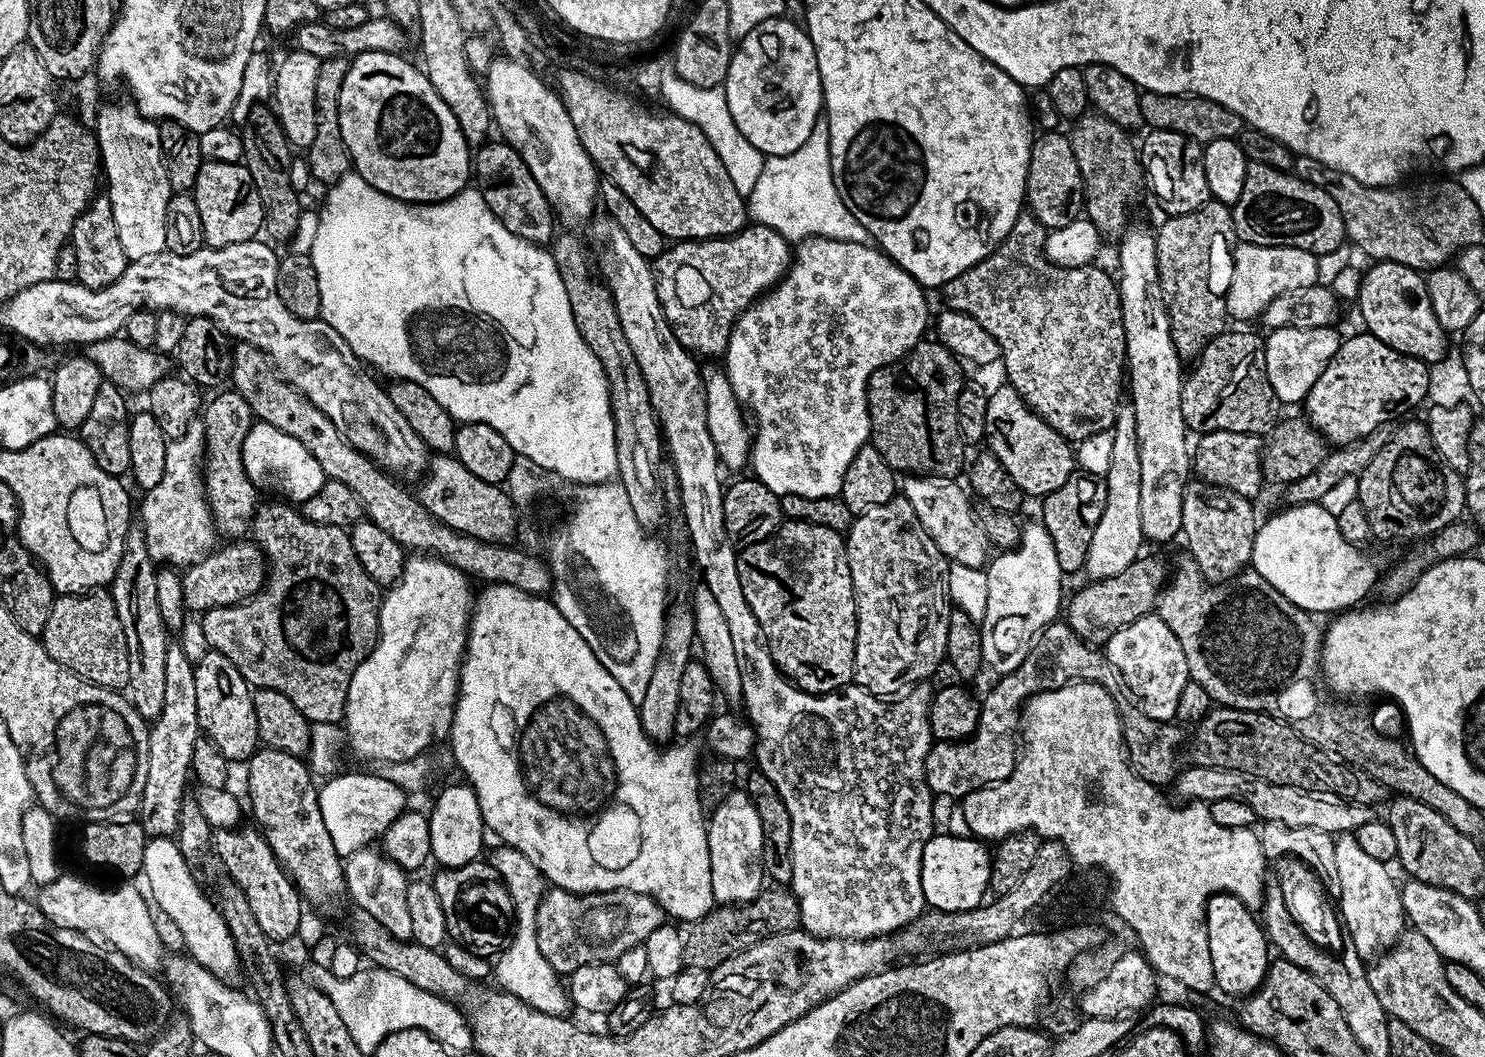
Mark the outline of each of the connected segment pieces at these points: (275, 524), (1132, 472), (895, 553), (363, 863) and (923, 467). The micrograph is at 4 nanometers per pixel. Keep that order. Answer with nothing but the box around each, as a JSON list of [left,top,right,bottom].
[[199,502,382,724],[1083,403,1145,580],[846,494,954,698],[343,847,414,941],[868,338,966,478]]

